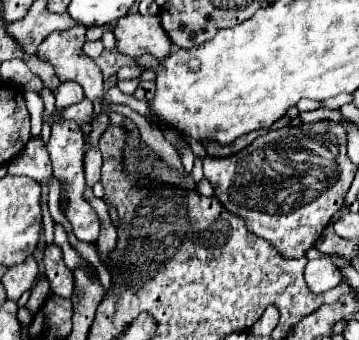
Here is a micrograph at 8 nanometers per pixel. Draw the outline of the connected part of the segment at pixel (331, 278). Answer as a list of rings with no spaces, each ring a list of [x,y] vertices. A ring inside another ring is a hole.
[[[325,259],[309,261],[305,267],[305,281],[313,293],[325,293],[343,281],[341,271]]]

